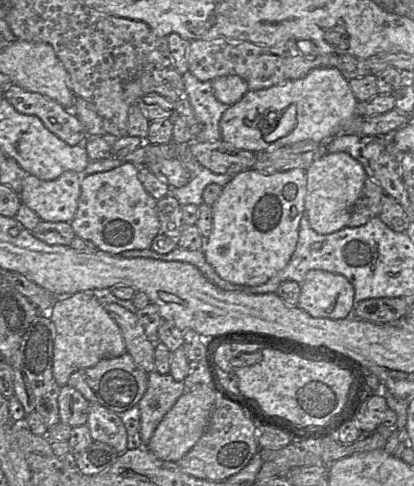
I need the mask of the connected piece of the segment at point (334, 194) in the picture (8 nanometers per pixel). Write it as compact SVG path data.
M345 152L327 153L306 169L304 213L318 234L330 234L348 226L352 208L367 178L362 164Z

